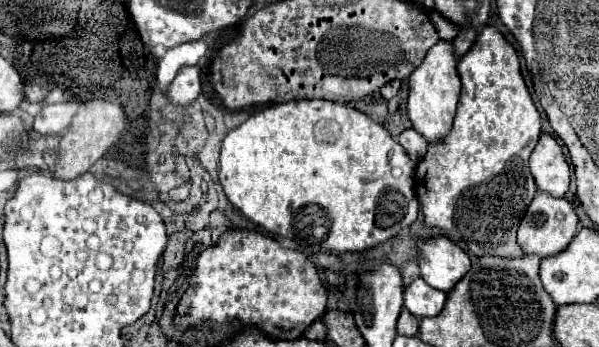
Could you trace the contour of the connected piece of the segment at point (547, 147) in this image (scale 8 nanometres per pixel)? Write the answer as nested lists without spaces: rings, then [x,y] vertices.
[[[540,135],[538,145],[530,155],[530,171],[540,191],[554,197],[562,197],[568,191],[570,169],[564,159],[562,147],[552,135]]]

